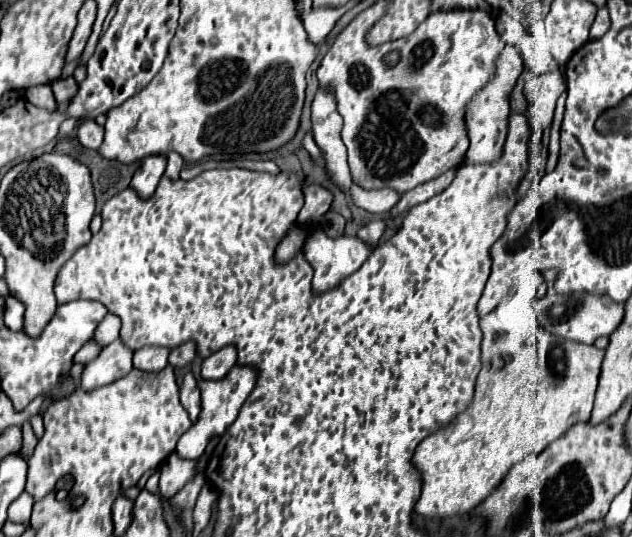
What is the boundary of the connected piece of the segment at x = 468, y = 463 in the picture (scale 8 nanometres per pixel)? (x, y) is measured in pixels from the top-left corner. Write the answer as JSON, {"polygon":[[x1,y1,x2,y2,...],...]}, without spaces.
{"polygon":[[525,299,501,303,481,319,481,329,485,335,481,345,483,367,477,377,475,395,463,413,459,413,435,435,423,439,411,459,413,467,419,469,423,483,421,497,415,503,415,513,421,517,451,519,455,515,469,513,495,489,495,485,515,463,523,461,529,453,541,453,549,443,563,437,575,423,589,421,605,351,593,345,553,337,539,327,535,317,531,319,533,321,529,321,525,313]]}

